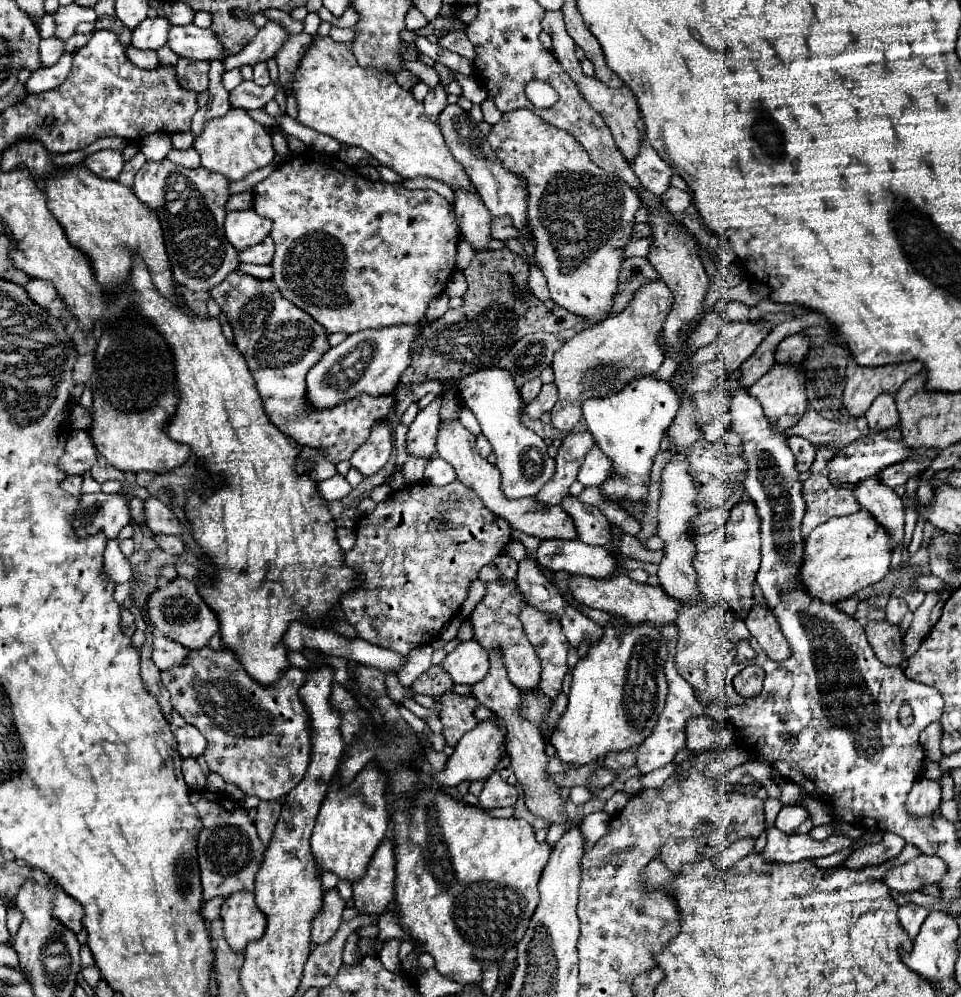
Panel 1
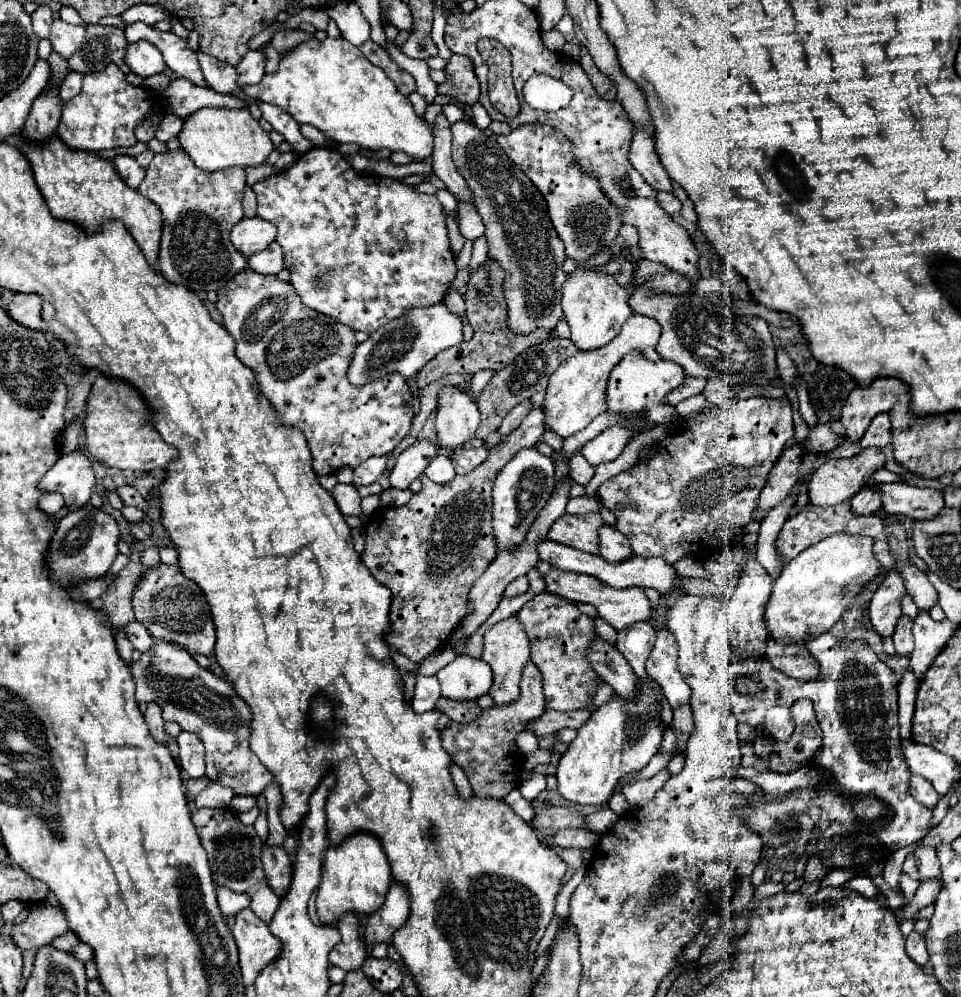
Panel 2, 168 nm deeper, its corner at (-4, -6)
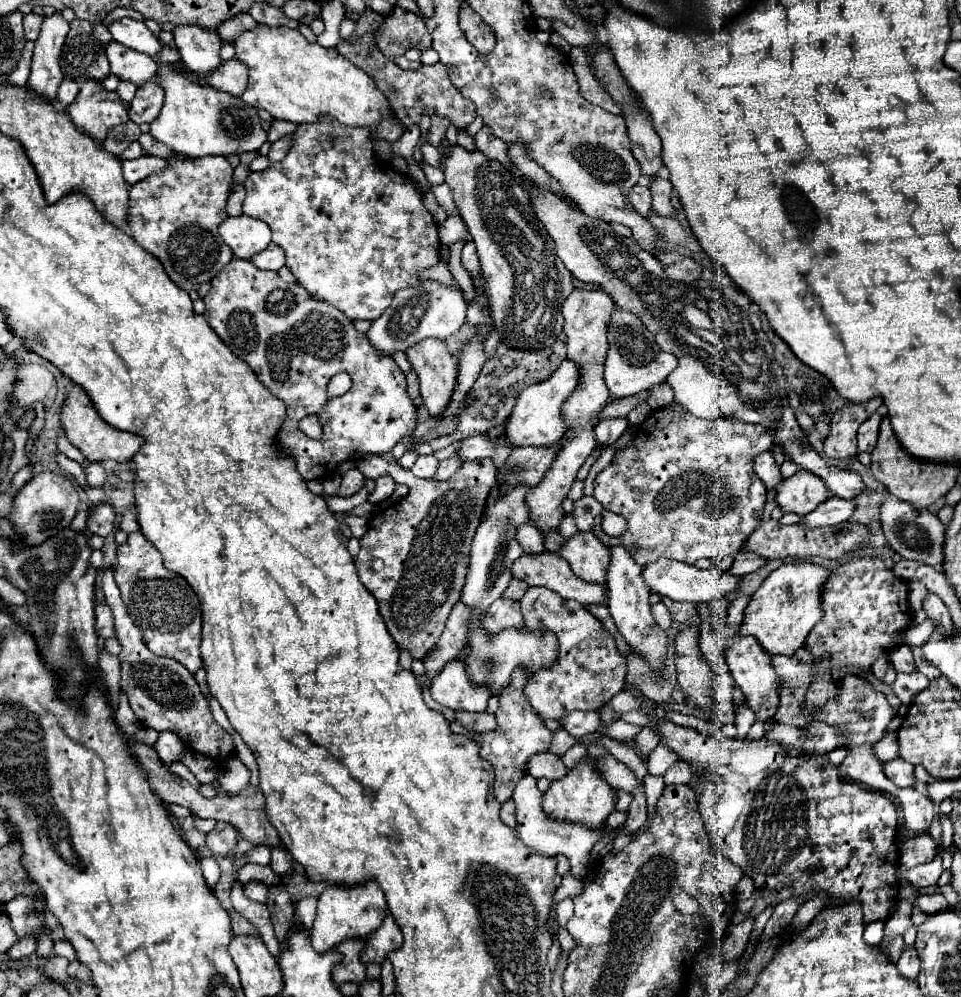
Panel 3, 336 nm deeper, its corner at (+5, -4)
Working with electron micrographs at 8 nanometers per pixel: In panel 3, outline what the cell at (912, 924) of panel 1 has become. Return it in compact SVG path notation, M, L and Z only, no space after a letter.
M915 948L901 954L901 958L897 962L897 970L903 978L909 978L909 980L917 978L917 974L919 974L919 956L917 956Z

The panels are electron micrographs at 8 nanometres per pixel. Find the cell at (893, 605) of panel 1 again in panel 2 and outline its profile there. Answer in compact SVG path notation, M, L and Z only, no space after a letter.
M900 616L896 630L892 634L892 640L898 654L910 656L910 652L914 650L914 642L912 642L912 620L908 616Z

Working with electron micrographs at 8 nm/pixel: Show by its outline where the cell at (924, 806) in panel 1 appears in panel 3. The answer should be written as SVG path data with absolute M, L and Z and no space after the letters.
M895 758L893 762L885 762L883 770L885 770L885 776L891 782L895 782L899 788L913 788L913 782L915 782L913 764L909 764L901 758Z

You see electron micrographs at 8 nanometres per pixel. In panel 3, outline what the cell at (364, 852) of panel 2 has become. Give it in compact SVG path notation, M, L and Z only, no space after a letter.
M369 882L365 886L351 886L351 888L329 886L325 888L317 904L317 918L311 930L311 946L315 952L323 954L337 948L341 942L349 938L365 940L369 938L369 934L373 934L373 930L377 930L377 926L381 926L387 914L389 912L387 912L385 894L381 894L377 882Z

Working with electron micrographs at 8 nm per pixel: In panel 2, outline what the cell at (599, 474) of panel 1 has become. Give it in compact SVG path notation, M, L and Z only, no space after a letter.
M612 426L606 432L598 434L594 440L590 440L586 446L582 446L582 456L590 462L592 468L612 462L614 458L620 456L620 452L628 444L630 436L634 436L634 434L624 428Z

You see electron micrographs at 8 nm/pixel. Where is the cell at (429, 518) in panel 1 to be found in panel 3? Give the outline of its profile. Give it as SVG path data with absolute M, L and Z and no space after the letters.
M491 458L463 462L461 470L457 470L453 478L445 482L435 482L415 478L411 470L405 470L397 466L397 462L391 462L387 474L391 474L395 482L403 482L405 486L409 486L409 494L403 498L403 502L393 504L391 508L369 520L369 530L361 538L361 552L355 558L355 566L363 586L377 598L379 614L393 640L399 644L399 648L409 650L413 658L423 660L425 654L429 654L429 650L439 640L445 620L455 602L459 600L461 588L465 584L465 572L469 566L471 540L481 522L483 506L495 482L497 468L493 466Z

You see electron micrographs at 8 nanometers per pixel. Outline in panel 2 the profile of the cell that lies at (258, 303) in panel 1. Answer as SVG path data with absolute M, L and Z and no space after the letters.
M246 268L218 290L216 308L224 316L224 326L236 342L238 360L256 374L260 394L272 404L284 424L302 430L306 436L318 476L334 474L344 466L356 468L370 456L390 454L408 434L414 416L414 396L406 380L398 374L388 374L386 378L366 386L352 386L346 378L346 368L356 348L354 332L348 326L306 308L288 282L280 282L276 276L264 276Z

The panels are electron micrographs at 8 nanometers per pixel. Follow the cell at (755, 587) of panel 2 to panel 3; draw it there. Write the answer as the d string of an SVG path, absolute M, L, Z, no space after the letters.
M743 636L741 640L731 640L725 660L727 660L729 672L731 672L737 688L743 692L749 708L755 712L757 722L765 722L765 720L773 718L773 714L777 712L781 678L777 678L777 674L773 674L771 656L759 646L759 642L753 636Z

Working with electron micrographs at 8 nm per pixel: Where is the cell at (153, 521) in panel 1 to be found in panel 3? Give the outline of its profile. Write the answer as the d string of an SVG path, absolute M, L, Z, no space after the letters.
M91 462L89 466L83 466L83 472L85 472L85 480L87 480L87 484L97 486L97 488L103 486L105 470L103 470L103 466L101 466L99 462Z

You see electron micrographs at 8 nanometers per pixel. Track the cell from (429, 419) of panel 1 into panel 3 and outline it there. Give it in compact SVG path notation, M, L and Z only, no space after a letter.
M381 476L375 482L377 482L375 490L367 498L367 502L371 502L371 504L377 504L381 500L387 500L393 494L393 488L395 488L395 480L391 476Z

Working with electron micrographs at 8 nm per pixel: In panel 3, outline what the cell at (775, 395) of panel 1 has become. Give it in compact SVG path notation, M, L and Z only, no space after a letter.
M669 404L665 408L659 408L659 410L653 410L643 424L639 424L633 432L633 442L621 450L615 452L615 458L613 462L603 470L599 472L599 476L595 478L595 498L603 504L605 510L609 512L615 512L619 516L623 516L627 520L627 530L621 534L621 536L609 536L603 532L601 528L601 522L603 522L603 516L597 516L595 518L595 536L607 546L623 546L625 550L629 550L631 558L639 564L639 566L647 566L649 562L655 562L657 558L669 558L669 560L677 560L677 562L685 562L685 564L695 564L695 560L699 558L725 558L725 556L735 556L743 542L747 540L747 536L759 526L761 522L761 514L763 514L763 506L765 506L765 494L767 494L767 488L763 482L759 482L759 478L753 474L753 458L765 450L771 450L773 446L773 430L765 430L765 432L759 432L757 426L753 424L743 424L743 422L737 422L737 420L725 420L725 418L719 418L719 420L705 420L705 418L697 418L693 414L689 414L689 410L685 410L683 406L679 404Z

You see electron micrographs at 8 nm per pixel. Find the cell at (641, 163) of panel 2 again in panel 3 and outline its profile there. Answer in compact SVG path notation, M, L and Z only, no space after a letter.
M653 178L649 182L649 190L651 190L651 210L659 216L673 216L675 210L671 206L671 194L673 194L671 182Z

